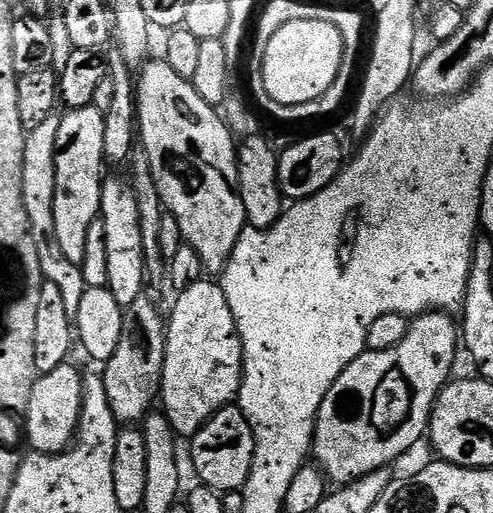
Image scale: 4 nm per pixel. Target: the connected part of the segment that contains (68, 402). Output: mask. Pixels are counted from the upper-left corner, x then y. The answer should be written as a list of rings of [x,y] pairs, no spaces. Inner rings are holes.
[[[63,364],[34,380],[24,415],[24,438],[29,449],[40,454],[60,454],[75,441],[82,415],[83,371]]]

